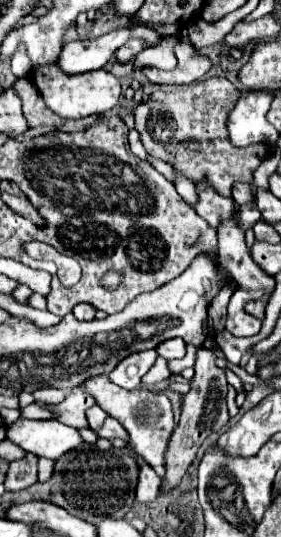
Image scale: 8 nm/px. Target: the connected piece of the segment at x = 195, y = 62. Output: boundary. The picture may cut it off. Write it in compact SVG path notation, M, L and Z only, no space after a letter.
M179 43L175 47L175 55L179 63L173 71L159 71L151 67L145 71L147 77L153 83L191 83L191 81L197 81L201 73L207 73L211 69L211 61L199 51L193 51L189 45Z

